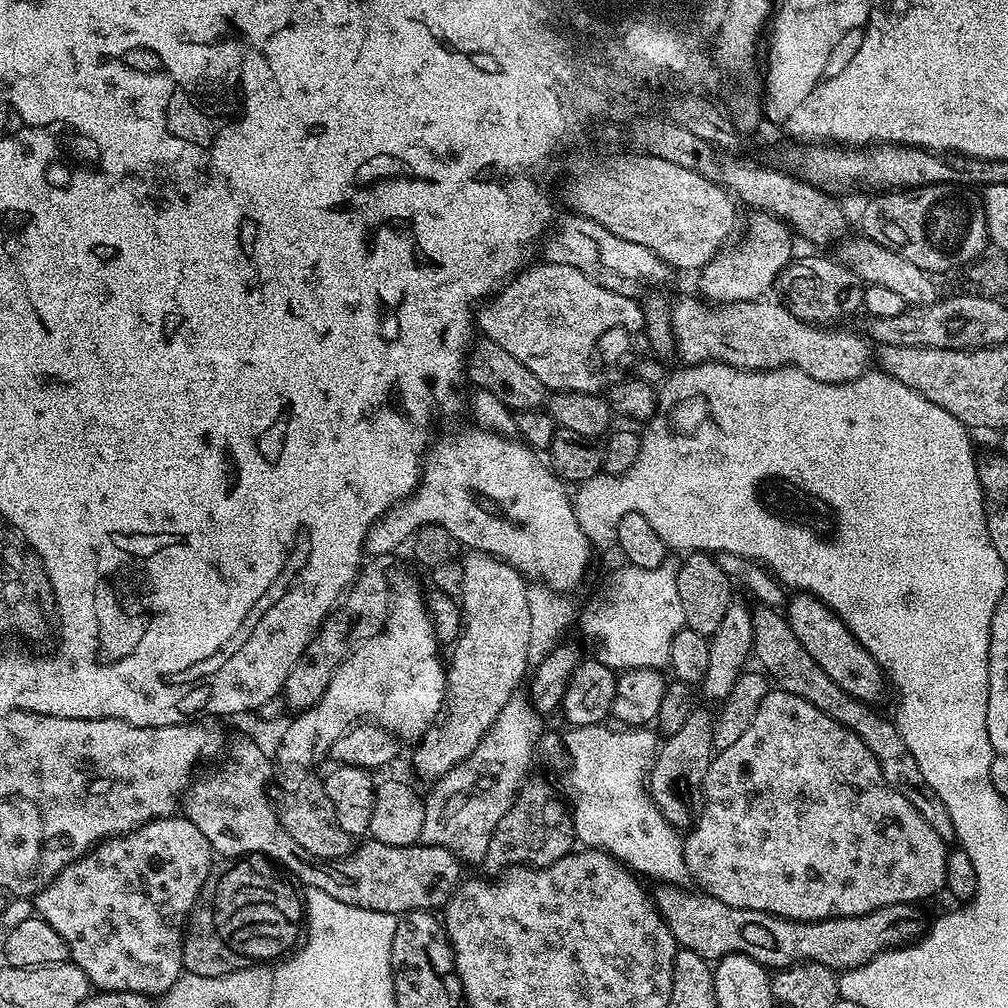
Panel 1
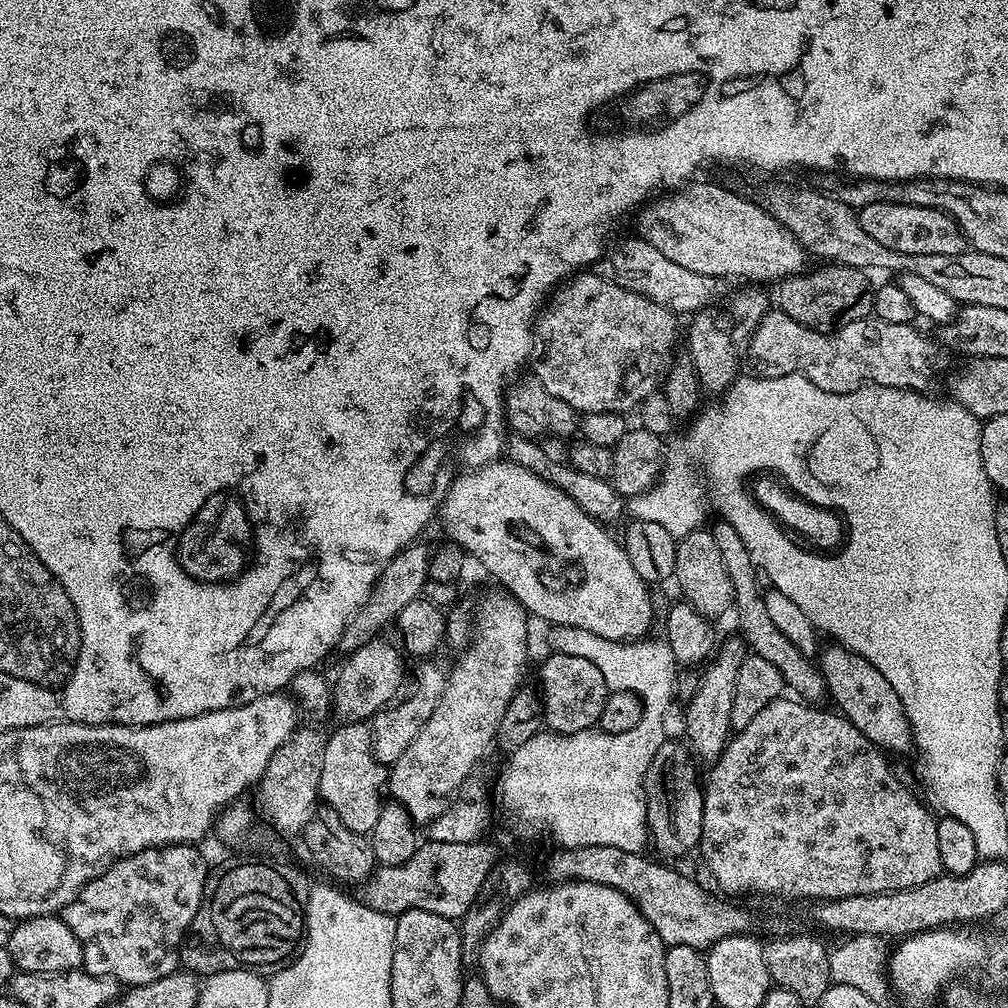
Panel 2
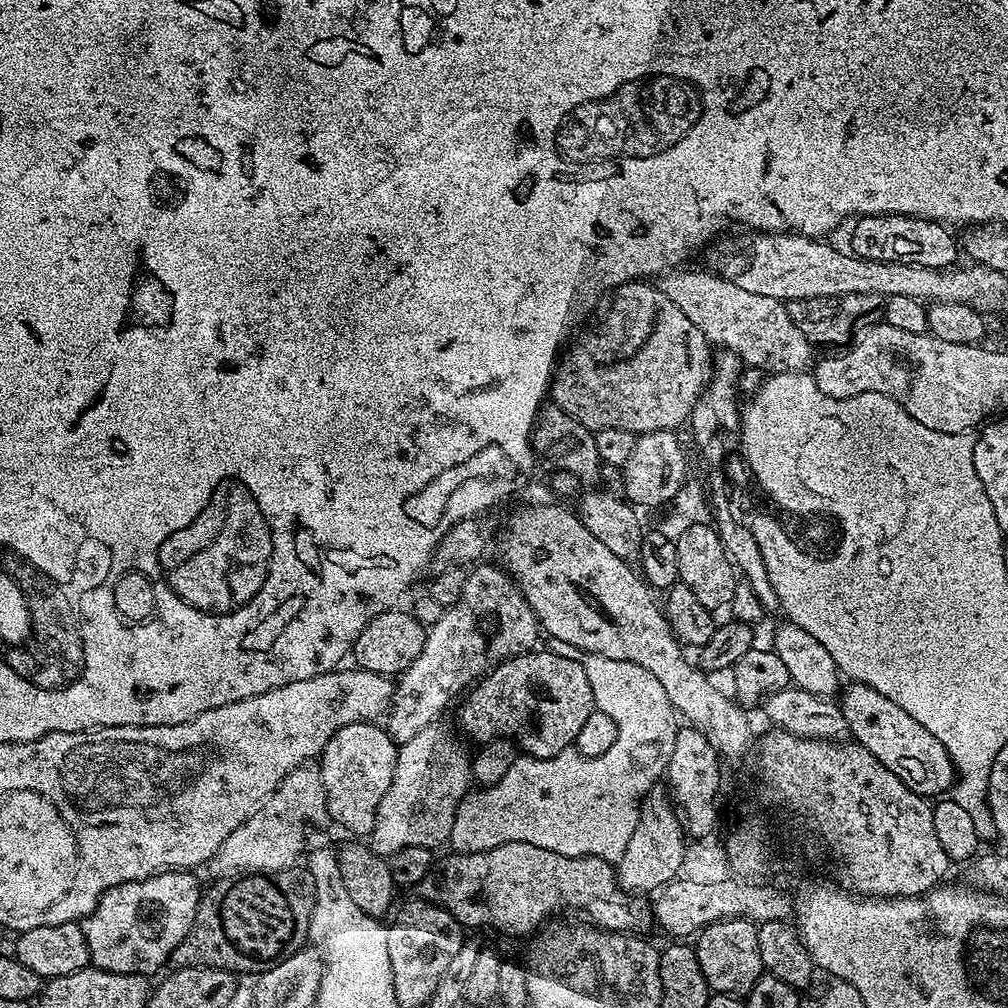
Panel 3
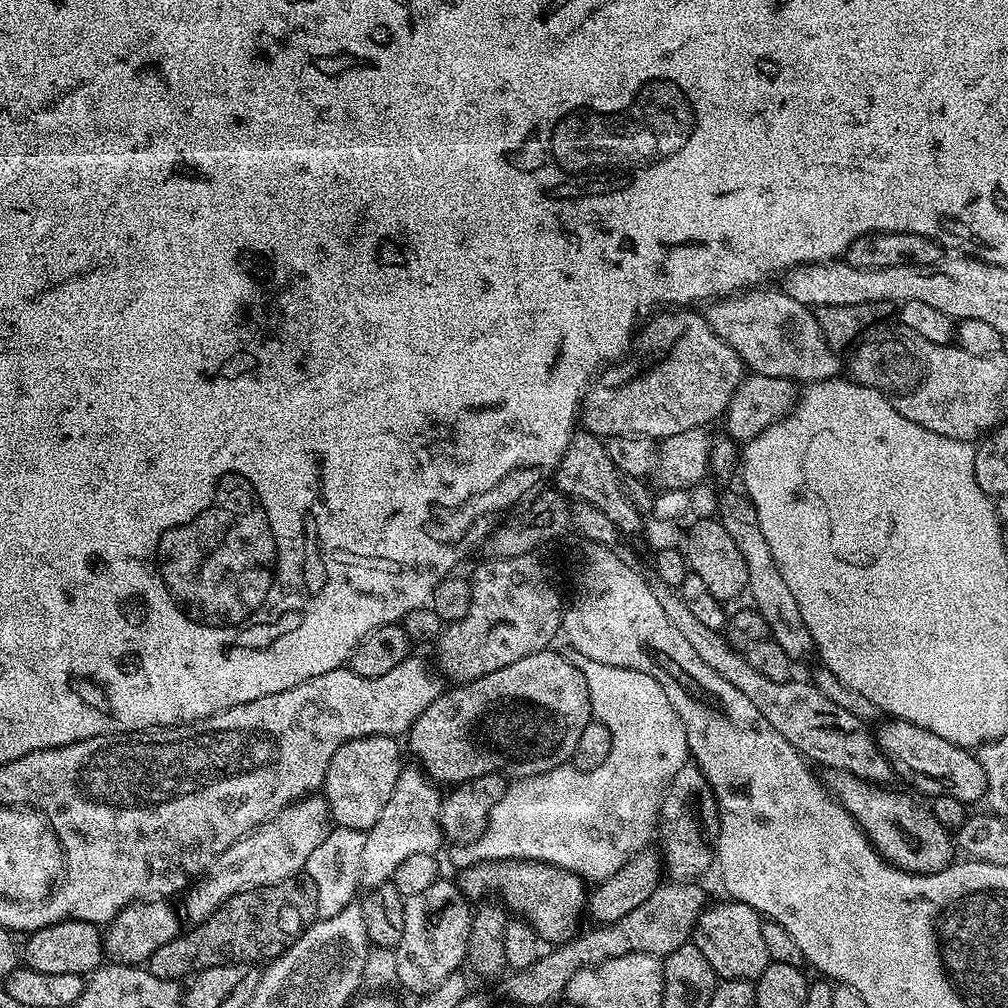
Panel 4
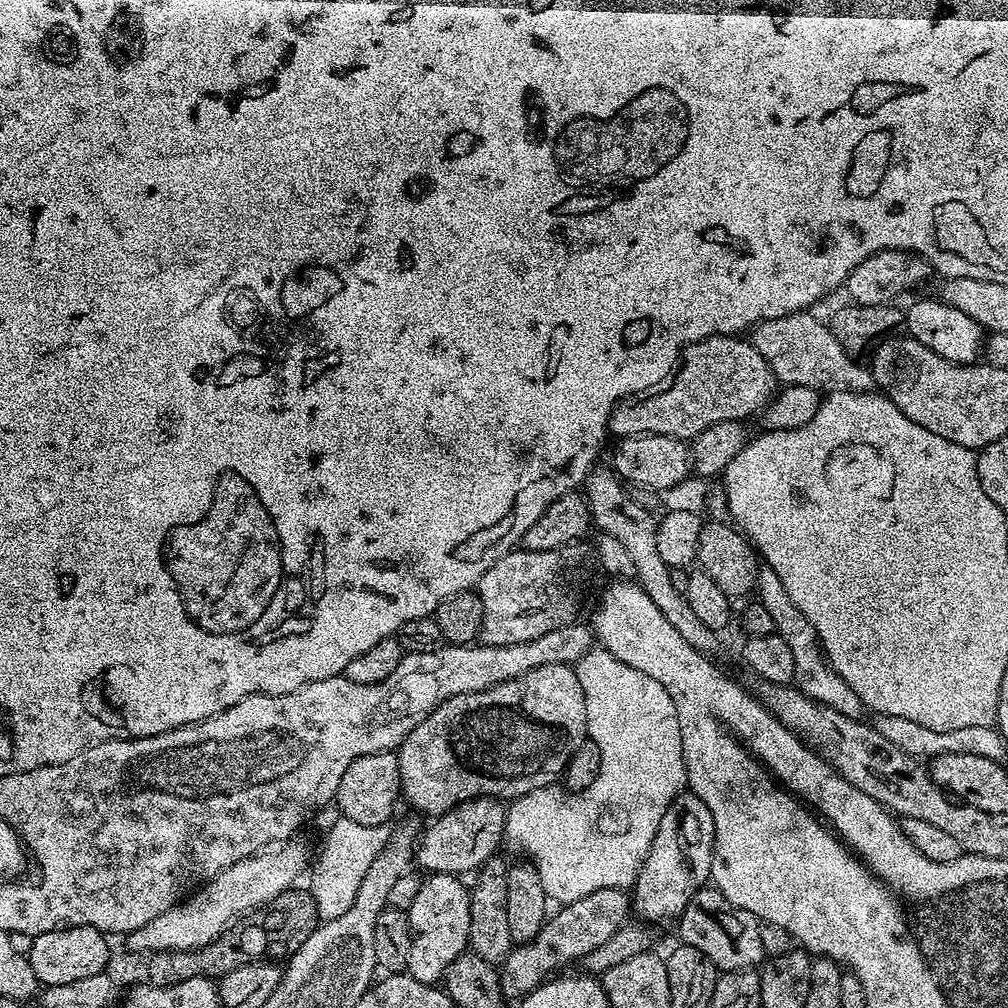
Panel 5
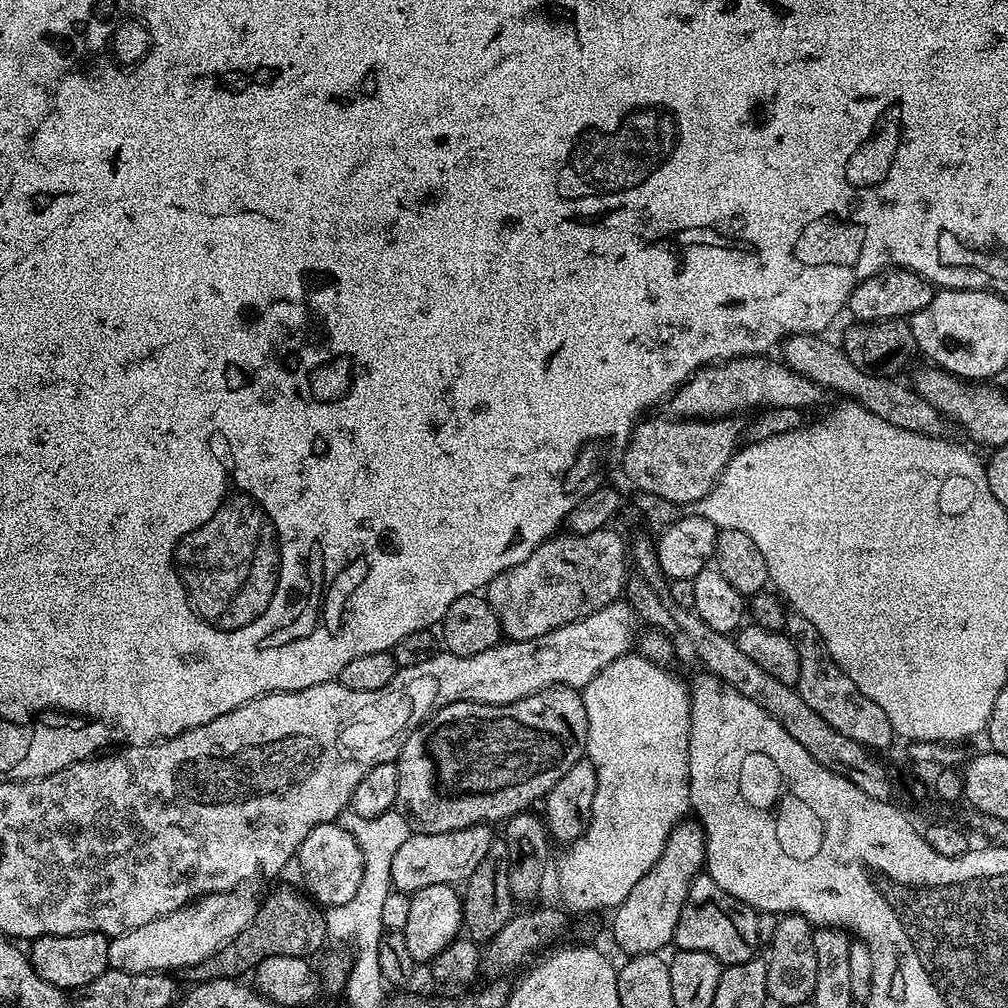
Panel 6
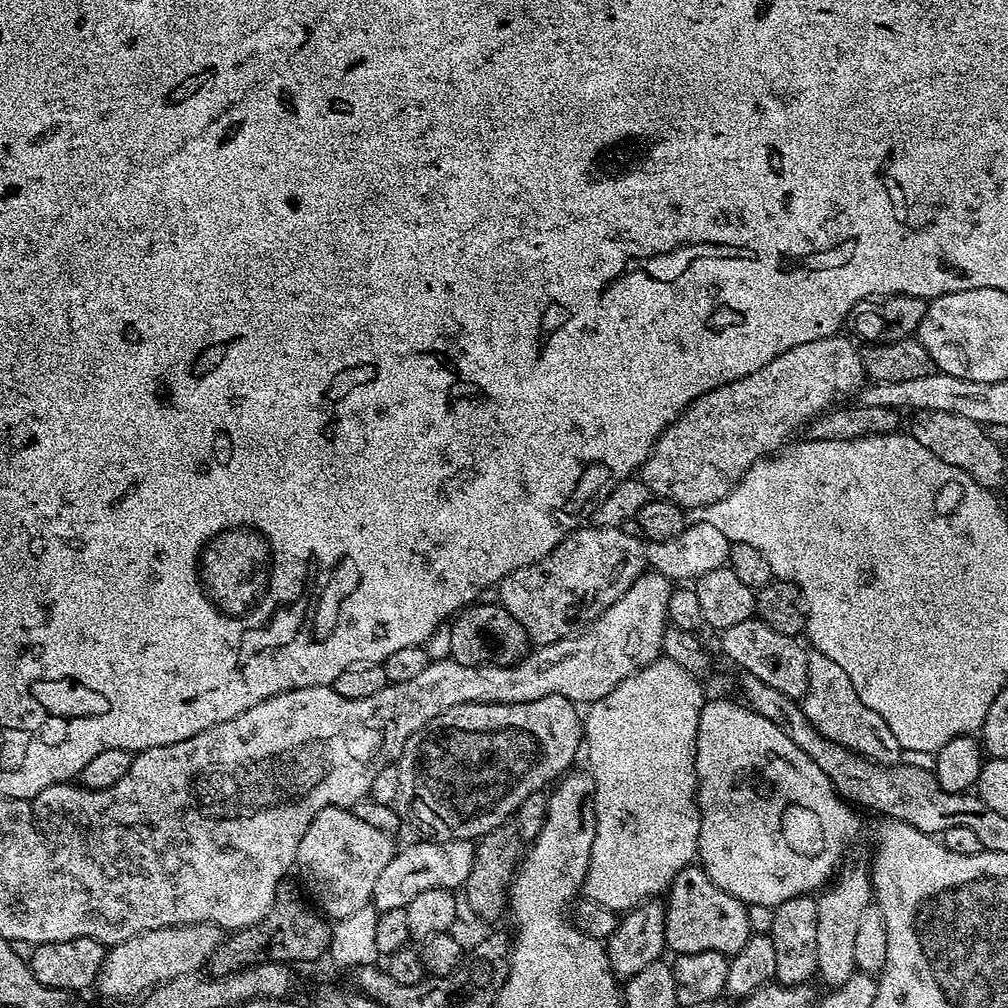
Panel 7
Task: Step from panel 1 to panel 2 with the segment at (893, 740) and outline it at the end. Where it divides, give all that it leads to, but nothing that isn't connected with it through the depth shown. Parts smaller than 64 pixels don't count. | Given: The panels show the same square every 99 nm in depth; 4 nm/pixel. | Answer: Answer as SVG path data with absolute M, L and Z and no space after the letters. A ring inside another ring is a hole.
M729 524L723 525L722 531L717 531L715 535L718 542L718 548L722 554L724 565L727 566L727 576L731 580L733 601L734 601L734 612L738 614L738 622L742 630L741 637L749 649L755 655L766 658L766 662L774 662L774 666L778 666L778 670L782 674L785 685L789 689L793 688L797 697L803 698L808 702L820 702L820 699L825 699L826 696L826 685L824 682L824 673L820 671L819 667L815 663L812 664L799 652L797 645L793 641L786 639L786 637L780 634L778 626L774 626L774 622L770 618L770 614L766 614L766 602L764 601L764 592L760 584L756 581L756 572L758 576L758 568L752 559L752 553L742 542L741 536L733 530Z

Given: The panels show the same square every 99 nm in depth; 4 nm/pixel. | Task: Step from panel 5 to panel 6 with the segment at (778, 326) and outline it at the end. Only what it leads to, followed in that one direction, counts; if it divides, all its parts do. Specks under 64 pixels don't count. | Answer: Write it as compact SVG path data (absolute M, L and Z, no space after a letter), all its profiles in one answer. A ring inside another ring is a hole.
M805 334L802 336L789 336L783 341L784 348L783 363L793 371L804 375L806 379L813 380L818 386L824 388L829 393L841 392L841 397L851 398L855 403L861 404L870 414L878 414L885 422L890 422L890 426L898 426L902 430L911 432L921 432L927 436L943 437L945 417L941 416L926 398L922 398L907 383L899 384L899 379L890 376L877 376L871 372L863 372L844 352L843 347L831 344L824 340L820 334Z

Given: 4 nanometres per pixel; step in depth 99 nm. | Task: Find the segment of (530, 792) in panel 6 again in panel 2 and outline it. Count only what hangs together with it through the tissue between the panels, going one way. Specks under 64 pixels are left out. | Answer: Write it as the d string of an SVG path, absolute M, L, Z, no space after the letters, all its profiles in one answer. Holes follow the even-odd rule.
M552 654L541 666L540 688L542 720L553 732L589 731L599 721L610 695L608 683L602 678L602 670L598 670L594 662L571 654Z

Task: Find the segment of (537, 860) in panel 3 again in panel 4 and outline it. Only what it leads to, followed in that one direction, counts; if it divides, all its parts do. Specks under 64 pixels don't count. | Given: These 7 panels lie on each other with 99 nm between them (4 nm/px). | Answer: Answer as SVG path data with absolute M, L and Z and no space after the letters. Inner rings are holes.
M494 860L477 862L467 869L459 887L465 897L484 896L487 892L501 892L503 903L513 908L517 917L523 918L532 925L541 941L556 946L561 942L573 939L572 927L576 924L580 912L586 908L586 884L580 877L565 874L549 865L534 860Z

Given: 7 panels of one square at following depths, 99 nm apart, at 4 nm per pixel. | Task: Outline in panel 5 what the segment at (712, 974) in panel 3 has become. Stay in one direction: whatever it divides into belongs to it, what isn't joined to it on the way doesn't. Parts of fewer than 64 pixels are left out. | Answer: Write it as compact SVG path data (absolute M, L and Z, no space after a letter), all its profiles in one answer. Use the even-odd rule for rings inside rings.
M712 886L700 889L692 898L692 903L678 918L680 940L702 950L706 958L720 972L742 972L755 969L765 963L766 957L760 933L761 921L750 910L742 910L719 895Z

